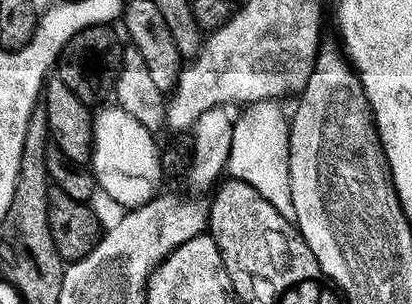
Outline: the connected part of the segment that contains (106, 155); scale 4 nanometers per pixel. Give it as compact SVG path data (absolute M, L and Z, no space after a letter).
M117 106L103 107L102 113L93 117L94 147L90 153L89 163L94 164L92 175L97 187L102 188L122 208L136 209L148 203L159 191L158 183L163 183L164 177L159 160L159 145L154 145L155 137L147 128L140 126L132 114Z

